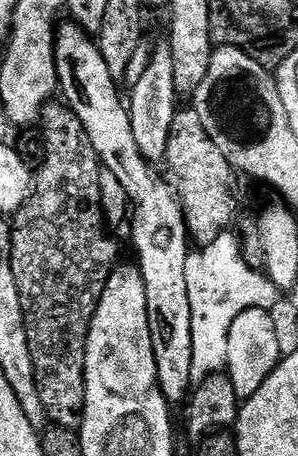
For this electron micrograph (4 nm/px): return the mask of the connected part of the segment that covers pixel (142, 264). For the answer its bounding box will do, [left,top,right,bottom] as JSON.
[55,22,193,405]

